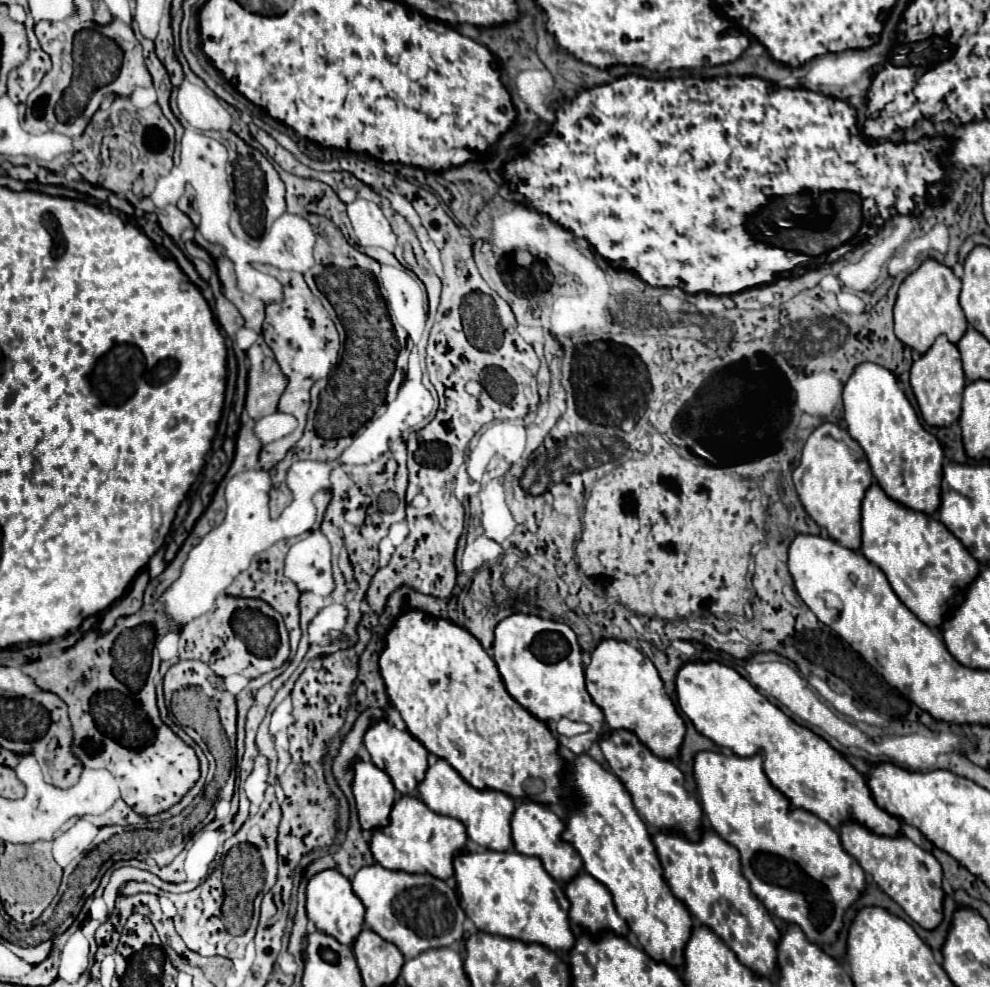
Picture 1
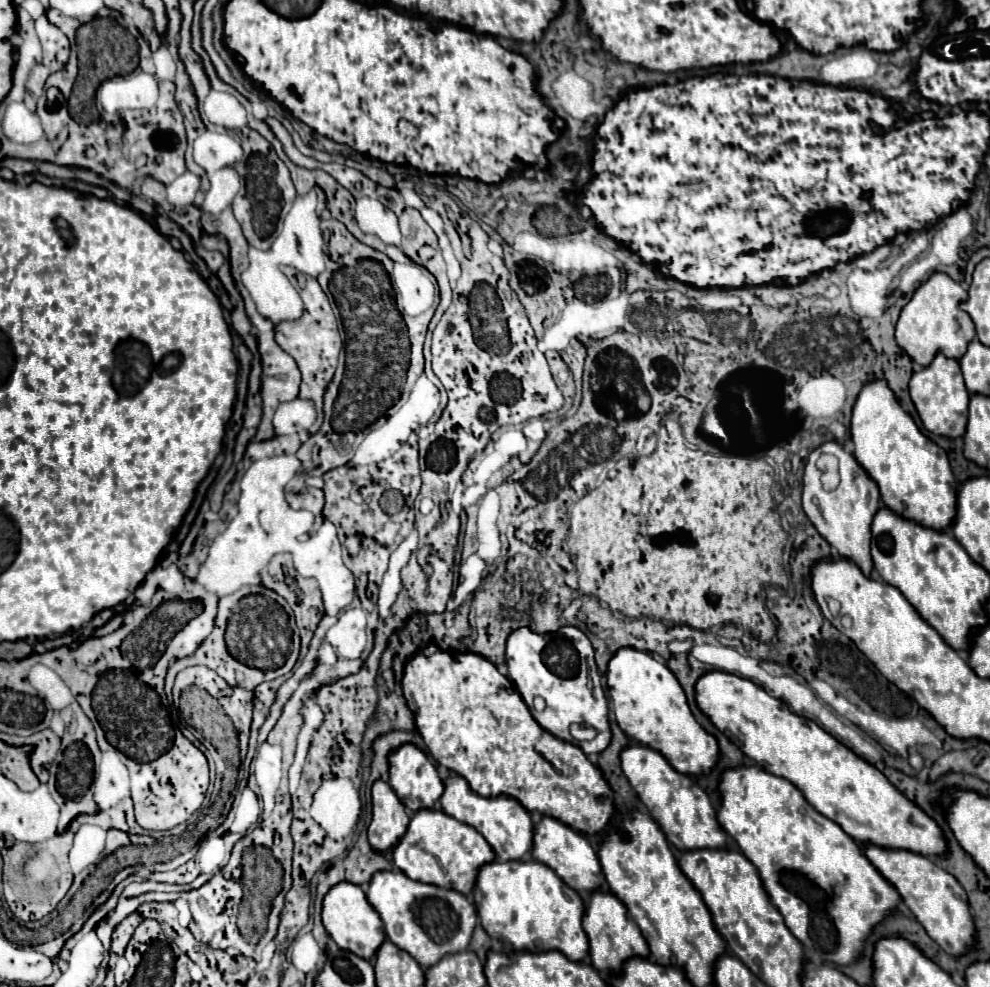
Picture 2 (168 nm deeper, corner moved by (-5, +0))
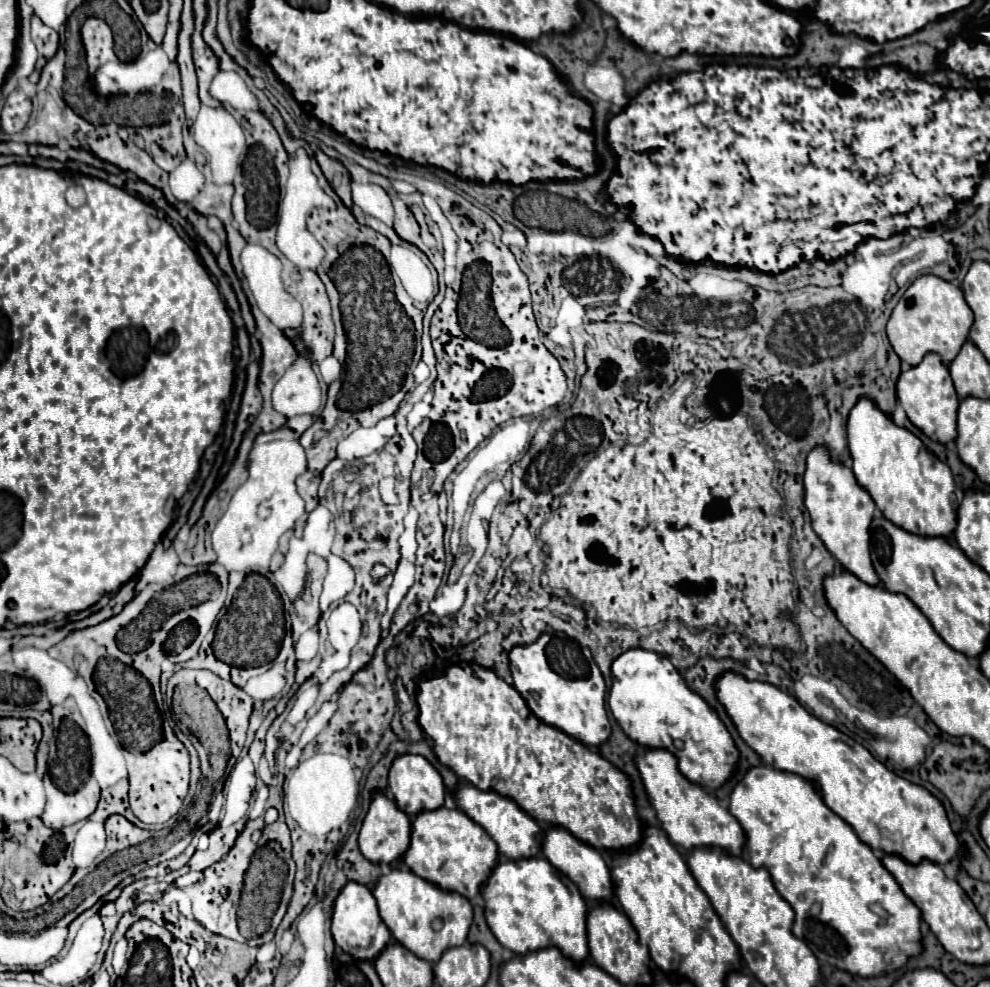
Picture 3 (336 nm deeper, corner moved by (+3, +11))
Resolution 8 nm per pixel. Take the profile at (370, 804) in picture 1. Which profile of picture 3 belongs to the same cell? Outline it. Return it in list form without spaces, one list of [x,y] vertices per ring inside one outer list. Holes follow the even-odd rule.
[[[378,792],[378,796],[374,796],[370,810],[368,810],[368,814],[362,822],[362,830],[360,830],[360,836],[358,836],[360,852],[374,864],[390,864],[394,860],[402,860],[404,852],[410,846],[410,830],[412,830],[410,816],[406,812],[402,812],[382,792]]]

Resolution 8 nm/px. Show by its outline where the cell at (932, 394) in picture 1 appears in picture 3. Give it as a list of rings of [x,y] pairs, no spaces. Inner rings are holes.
[[[930,352],[924,356],[924,360],[918,366],[902,372],[898,378],[896,394],[898,394],[900,406],[906,410],[906,416],[910,418],[910,422],[918,430],[922,430],[930,440],[946,444],[956,438],[958,396],[956,396],[954,384],[950,380],[950,372],[938,354]]]

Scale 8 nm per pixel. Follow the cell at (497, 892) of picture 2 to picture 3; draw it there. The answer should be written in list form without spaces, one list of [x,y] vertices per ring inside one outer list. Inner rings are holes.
[[[544,858],[504,860],[484,884],[486,920],[504,948],[516,954],[528,954],[538,948],[554,946],[574,964],[582,964],[590,950],[586,944],[586,902],[578,886],[550,866]],[[524,948],[524,952],[522,952]]]

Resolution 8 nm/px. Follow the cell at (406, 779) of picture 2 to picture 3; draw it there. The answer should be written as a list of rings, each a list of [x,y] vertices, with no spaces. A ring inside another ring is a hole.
[[[400,756],[398,760],[394,760],[392,768],[390,768],[390,776],[388,776],[388,788],[394,794],[394,802],[396,806],[406,812],[408,816],[416,816],[420,812],[426,810],[436,810],[444,806],[444,798],[446,798],[446,786],[442,782],[442,776],[438,774],[438,770],[422,756]]]

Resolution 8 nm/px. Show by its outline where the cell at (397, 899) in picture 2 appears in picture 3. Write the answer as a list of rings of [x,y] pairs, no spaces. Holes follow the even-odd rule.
[[[400,868],[384,874],[372,892],[378,902],[382,920],[392,932],[392,938],[418,958],[434,964],[440,960],[444,950],[462,946],[466,942],[472,924],[472,906],[464,896],[454,892],[442,892],[414,872]]]

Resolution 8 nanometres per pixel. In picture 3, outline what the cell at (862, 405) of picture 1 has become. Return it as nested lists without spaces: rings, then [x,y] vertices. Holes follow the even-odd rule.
[[[860,398],[848,416],[848,450],[854,460],[852,470],[858,484],[872,496],[876,508],[882,512],[886,520],[918,536],[948,538],[954,534],[958,500],[954,494],[954,478],[950,468],[944,462],[940,462],[934,454],[930,454],[920,442],[920,438],[916,438],[910,430],[898,428],[890,420],[890,416],[876,408],[876,404],[870,398]]]

